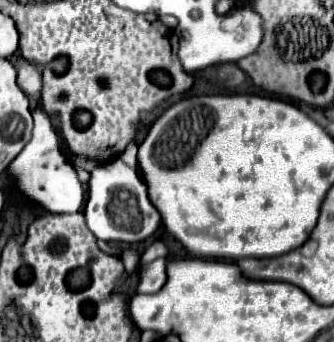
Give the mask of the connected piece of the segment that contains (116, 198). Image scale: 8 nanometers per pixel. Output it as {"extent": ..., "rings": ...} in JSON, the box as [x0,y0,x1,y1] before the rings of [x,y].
{"extent":[84,158,160,244],"rings":[[[120,158],[106,166],[94,168],[88,186],[90,186],[90,192],[84,206],[84,216],[86,216],[88,228],[98,240],[134,244],[134,242],[146,240],[158,230],[160,216],[158,216],[158,210],[148,200],[146,184],[140,180],[136,170],[126,166]]]}

